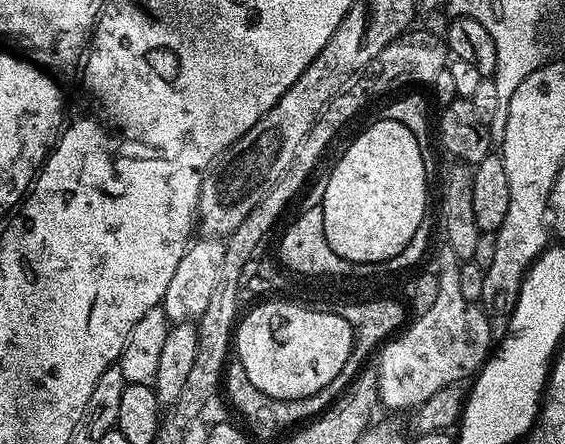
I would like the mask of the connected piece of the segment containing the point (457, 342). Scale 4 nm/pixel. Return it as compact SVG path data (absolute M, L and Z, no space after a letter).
M446 244L441 245L440 270L438 269L436 274L438 296L434 296L433 306L425 314L419 315L412 327L409 325L403 332L397 333L391 340L385 341L379 351L379 354L381 353L380 366L378 365L376 370L376 379L378 380L381 407L389 406L392 410L409 409L408 411L411 411L426 400L430 400L430 396L434 396L434 392L447 386L463 383L463 378L471 379L489 357L494 346L492 326L488 323L489 315L477 303L466 300L466 296L462 296L462 288L458 285L459 271L460 262L454 256L454 248L450 248Z

